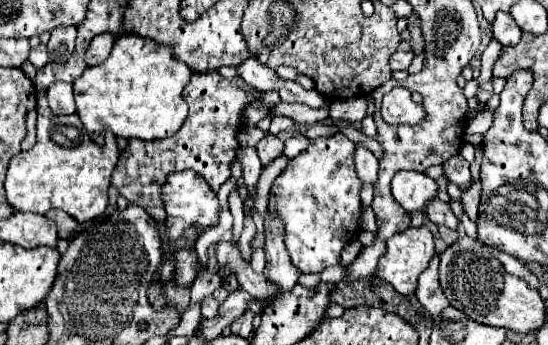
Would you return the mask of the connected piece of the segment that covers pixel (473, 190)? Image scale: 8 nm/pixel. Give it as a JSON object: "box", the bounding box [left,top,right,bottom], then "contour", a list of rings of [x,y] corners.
{"box":[462,181,480,221],"contour":[[[472,181],[472,185],[462,191],[462,203],[464,203],[464,213],[476,221],[478,217],[478,201],[480,201],[480,181]]]}

